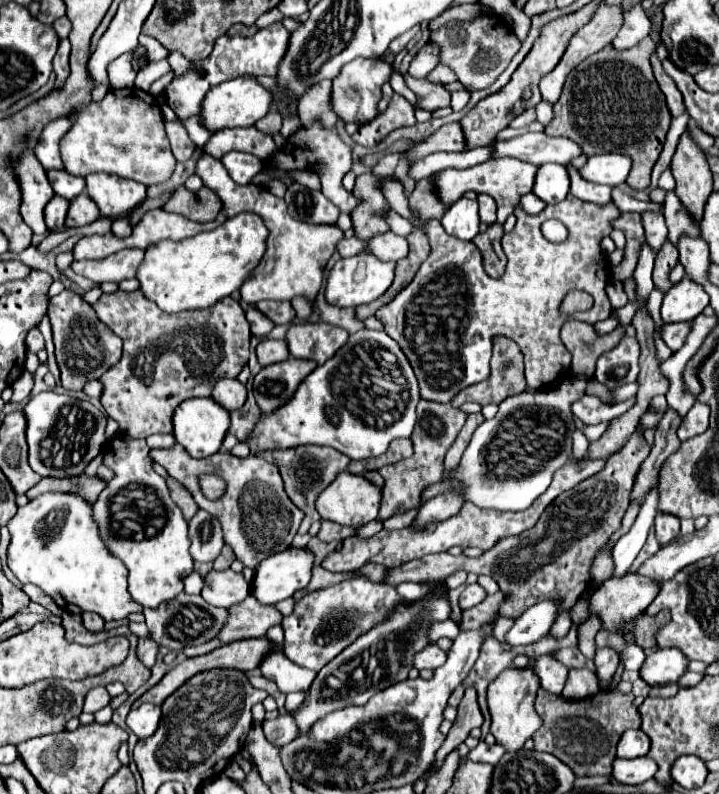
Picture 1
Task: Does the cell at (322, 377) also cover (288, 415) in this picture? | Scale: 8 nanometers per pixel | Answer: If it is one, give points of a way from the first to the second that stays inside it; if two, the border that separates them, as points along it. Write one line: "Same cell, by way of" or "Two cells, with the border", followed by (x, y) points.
Same cell, by way of (306, 406)

